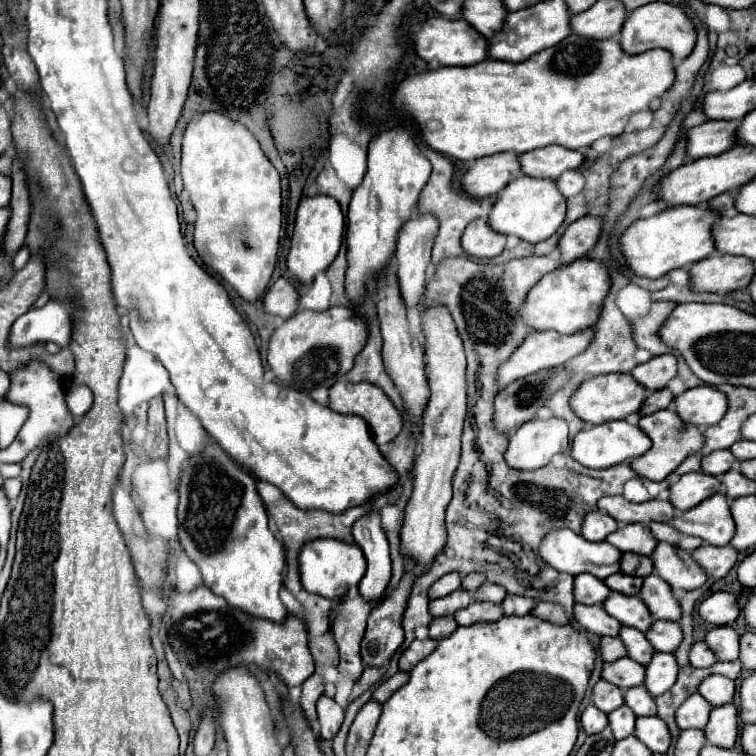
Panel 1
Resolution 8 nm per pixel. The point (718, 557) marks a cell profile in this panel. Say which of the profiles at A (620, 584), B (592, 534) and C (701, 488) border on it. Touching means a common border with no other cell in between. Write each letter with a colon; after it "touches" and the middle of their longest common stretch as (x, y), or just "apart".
A: apart
B: apart
C: apart

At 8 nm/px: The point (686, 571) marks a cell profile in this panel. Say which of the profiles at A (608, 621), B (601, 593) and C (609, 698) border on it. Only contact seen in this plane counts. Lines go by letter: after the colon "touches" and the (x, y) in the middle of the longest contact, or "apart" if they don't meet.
A: apart
B: apart
C: apart

